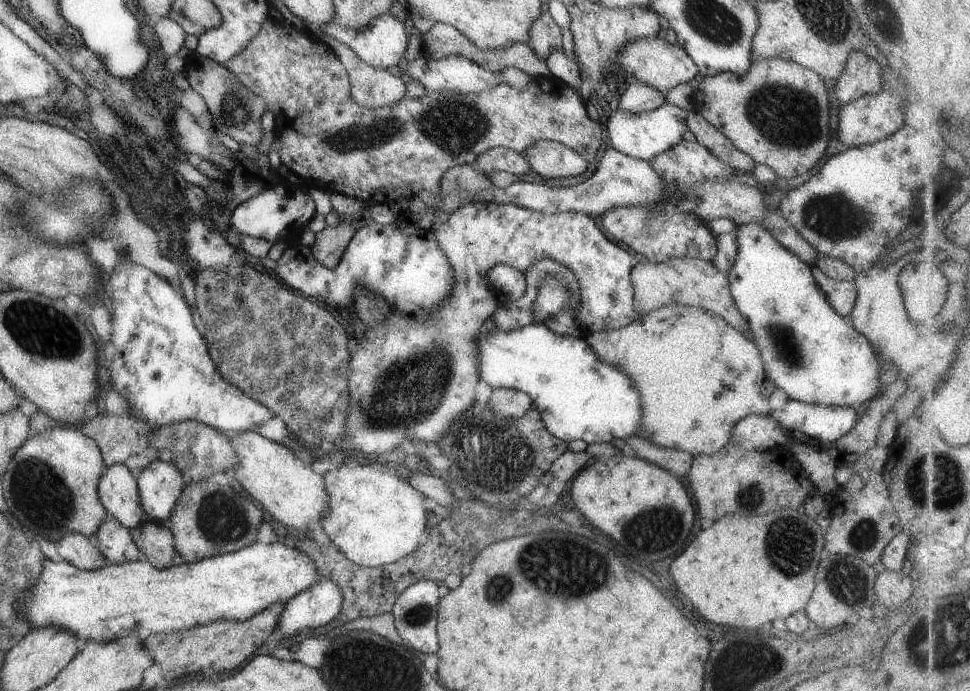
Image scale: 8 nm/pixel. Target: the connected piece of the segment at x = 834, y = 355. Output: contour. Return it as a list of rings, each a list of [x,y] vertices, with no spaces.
[[[759,222],[747,223],[739,225],[736,230],[735,241],[737,241],[738,251],[735,260],[732,262],[731,268],[725,273],[728,278],[727,282],[729,283],[730,295],[732,296],[735,308],[744,316],[749,330],[753,333],[753,344],[757,347],[757,350],[759,350],[762,365],[769,382],[771,382],[775,388],[782,388],[789,399],[812,405],[831,405],[836,407],[852,406],[855,408],[862,402],[865,402],[865,400],[870,402],[873,397],[879,394],[877,388],[879,388],[880,384],[878,379],[877,358],[875,358],[875,354],[873,354],[871,343],[850,325],[849,319],[839,316],[833,310],[833,307],[827,302],[827,298],[825,298],[823,291],[815,282],[808,264],[799,260],[797,256],[790,253],[783,245],[780,245],[765,227]]]

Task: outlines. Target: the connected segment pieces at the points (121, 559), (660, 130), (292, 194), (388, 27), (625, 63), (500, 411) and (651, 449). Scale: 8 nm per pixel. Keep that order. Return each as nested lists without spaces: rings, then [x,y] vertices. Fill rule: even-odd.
[[[111,517],[97,527],[94,534],[95,544],[99,552],[106,558],[109,564],[121,564],[141,560],[141,554],[135,546],[130,531]]]
[[[666,101],[657,108],[640,113],[630,113],[619,108],[610,112],[605,122],[609,144],[624,155],[647,161],[665,149],[675,146],[686,130],[687,111]]]
[[[271,188],[253,193],[241,201],[231,212],[231,226],[247,236],[269,241],[288,241],[306,228],[314,215],[314,202],[304,189]]]
[[[387,12],[372,18],[359,31],[348,29],[339,23],[325,23],[320,25],[320,32],[348,46],[365,64],[378,69],[387,69],[397,65],[401,60],[410,30],[408,23],[402,23]]]
[[[656,36],[627,43],[617,53],[617,60],[620,68],[630,74],[626,75],[626,78],[634,76],[636,81],[652,86],[664,95],[673,86],[683,82],[693,83],[698,78],[697,65],[689,58],[689,55],[676,42],[669,44]]]
[[[499,387],[492,389],[487,407],[498,415],[519,418],[524,412],[527,412],[531,403],[532,400],[524,392]]]
[[[637,435],[625,438],[624,442],[633,448],[637,457],[668,470],[678,478],[687,474],[691,466],[693,455],[688,452],[647,442],[647,440]]]

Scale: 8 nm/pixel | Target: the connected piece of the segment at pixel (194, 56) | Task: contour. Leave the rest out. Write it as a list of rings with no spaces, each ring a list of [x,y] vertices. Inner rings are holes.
[[[192,52],[185,58],[182,72],[187,75],[190,87],[205,100],[211,115],[212,128],[216,134],[219,136],[227,134],[238,144],[243,142],[243,144],[256,147],[260,144],[262,140],[260,122],[261,118],[267,114],[266,102],[263,98],[246,89],[230,70],[196,52]]]

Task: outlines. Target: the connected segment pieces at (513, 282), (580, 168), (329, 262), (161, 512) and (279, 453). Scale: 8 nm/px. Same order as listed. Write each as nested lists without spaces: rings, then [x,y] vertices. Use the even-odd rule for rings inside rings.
[[[493,265],[486,272],[486,281],[498,304],[519,298],[525,288],[524,274],[507,265]]]
[[[539,139],[523,152],[530,170],[543,180],[571,178],[585,172],[587,163],[573,149],[564,144]]]
[[[351,224],[325,225],[314,234],[314,242],[310,245],[314,259],[325,268],[333,268],[355,231]]]
[[[153,459],[136,477],[145,519],[165,524],[185,486],[182,474],[171,461]]]
[[[253,429],[237,431],[236,433],[231,432],[231,434],[234,435],[229,438],[228,442],[236,456],[236,465],[230,471],[229,477],[240,491],[250,498],[253,498],[253,500],[263,509],[267,510],[275,520],[283,526],[285,525],[285,528],[287,528],[290,533],[292,532],[291,530],[294,529],[295,533],[303,532],[303,534],[306,534],[311,519],[320,524],[320,518],[327,510],[328,499],[321,474],[316,473],[309,463],[305,463],[297,459],[296,456],[293,456],[291,450],[289,450],[289,444],[279,444],[269,441],[257,434]]]

